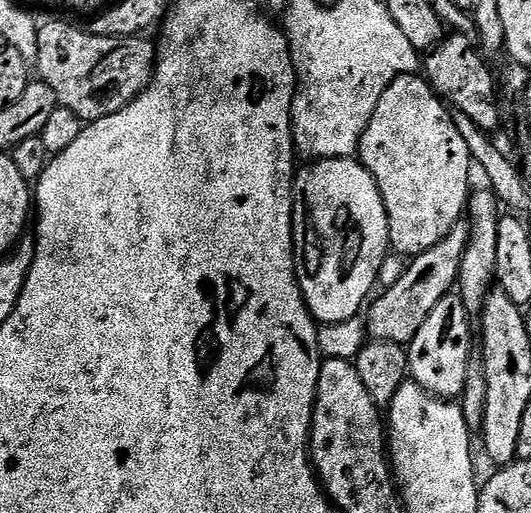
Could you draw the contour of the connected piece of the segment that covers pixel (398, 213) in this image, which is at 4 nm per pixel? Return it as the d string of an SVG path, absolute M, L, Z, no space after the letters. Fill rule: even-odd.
M406 74L385 88L381 100L377 100L377 112L373 112L373 120L369 120L369 128L365 128L361 136L357 158L371 173L381 192L389 220L390 249L396 255L414 256L425 253L437 245L464 217L467 200L473 190L472 156L464 137L451 123L448 107L431 89L426 77Z

